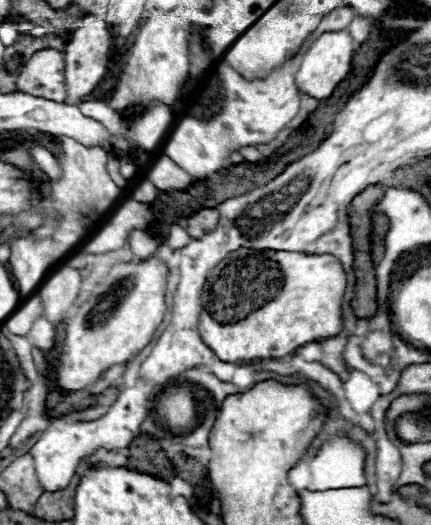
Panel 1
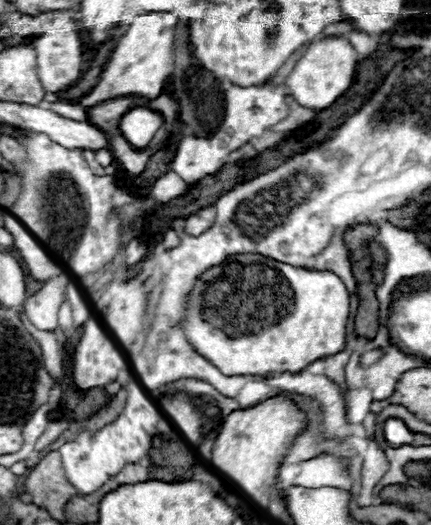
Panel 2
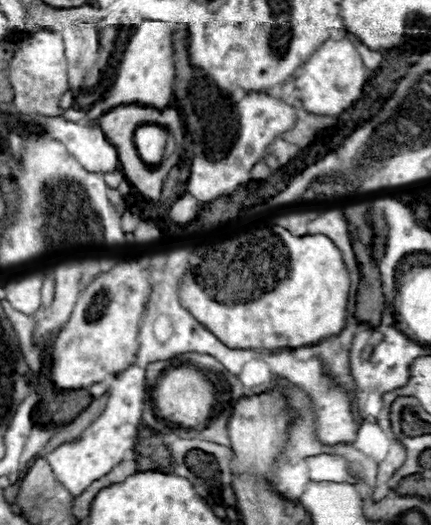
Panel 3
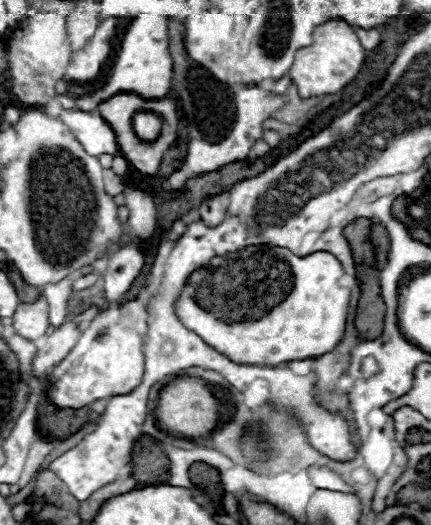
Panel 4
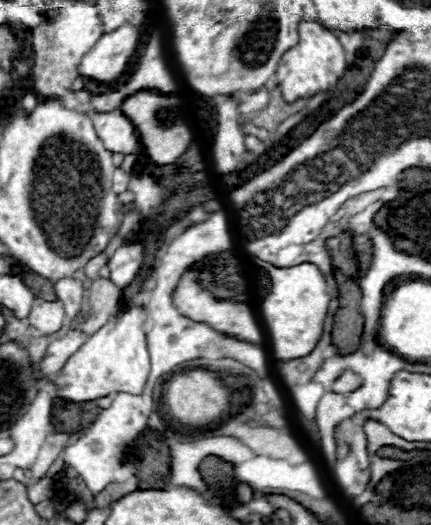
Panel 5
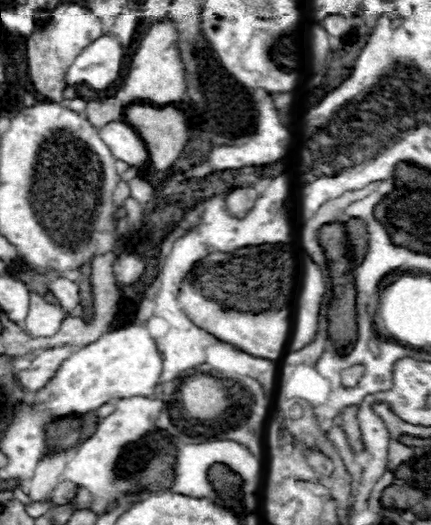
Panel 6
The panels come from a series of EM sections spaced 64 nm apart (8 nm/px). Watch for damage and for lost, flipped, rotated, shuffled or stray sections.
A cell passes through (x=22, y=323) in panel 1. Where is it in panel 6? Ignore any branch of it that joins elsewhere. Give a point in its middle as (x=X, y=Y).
(x=44, y=321)

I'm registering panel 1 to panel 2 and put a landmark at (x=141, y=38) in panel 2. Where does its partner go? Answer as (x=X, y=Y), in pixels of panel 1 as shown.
(x=154, y=38)

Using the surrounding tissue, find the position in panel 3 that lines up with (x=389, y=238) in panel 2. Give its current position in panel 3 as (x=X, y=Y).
(x=392, y=206)

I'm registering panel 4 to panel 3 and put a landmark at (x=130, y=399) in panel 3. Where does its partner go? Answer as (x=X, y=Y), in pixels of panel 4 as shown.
(x=133, y=413)

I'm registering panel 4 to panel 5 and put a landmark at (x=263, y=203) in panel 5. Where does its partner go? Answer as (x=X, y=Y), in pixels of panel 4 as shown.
(x=282, y=184)

